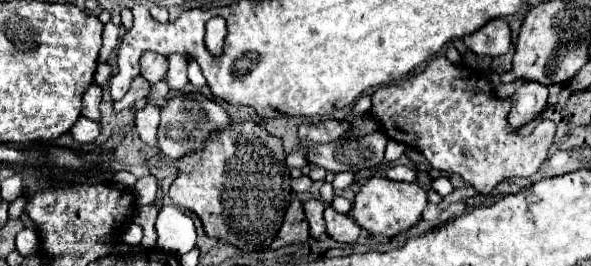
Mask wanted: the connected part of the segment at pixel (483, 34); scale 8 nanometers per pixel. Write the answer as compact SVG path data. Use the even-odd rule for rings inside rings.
M491 20L485 28L465 36L465 46L475 54L483 56L501 56L511 48L511 28L505 20Z

